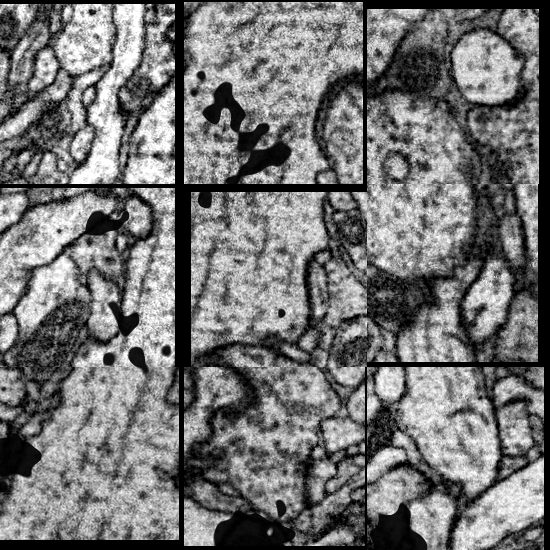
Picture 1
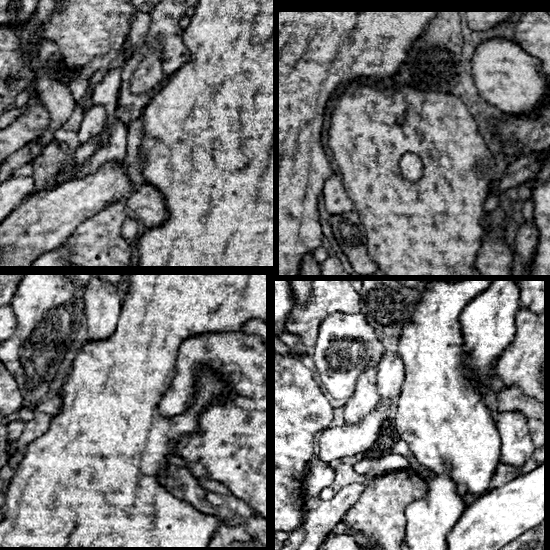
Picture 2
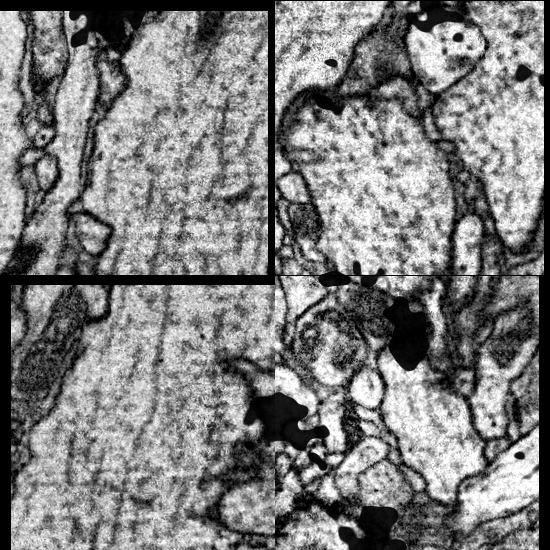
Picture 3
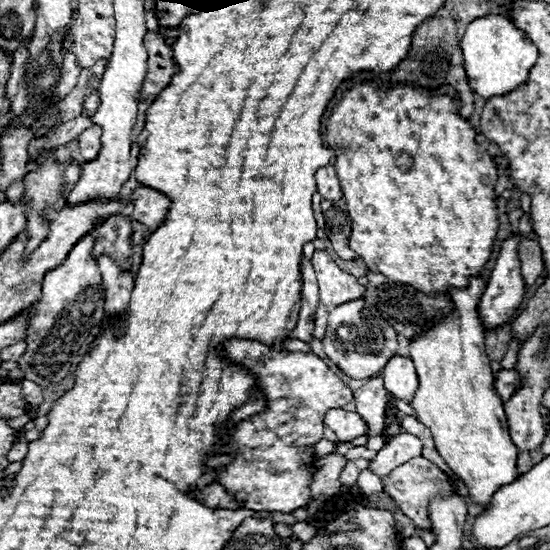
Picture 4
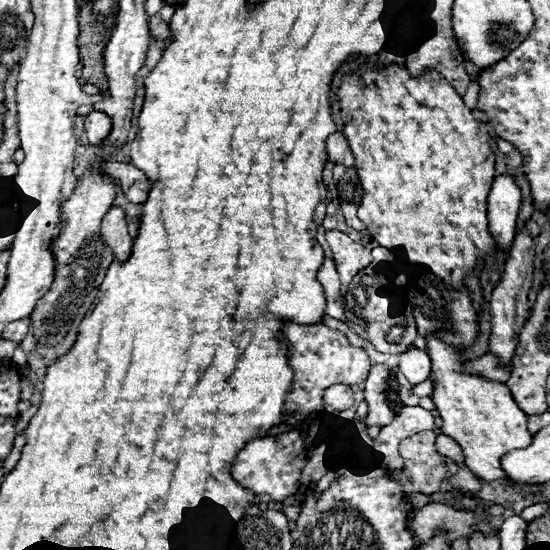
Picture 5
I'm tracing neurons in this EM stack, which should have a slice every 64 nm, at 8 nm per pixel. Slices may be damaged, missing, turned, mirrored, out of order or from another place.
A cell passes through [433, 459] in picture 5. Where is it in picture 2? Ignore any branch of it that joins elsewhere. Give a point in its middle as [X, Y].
[381, 515]

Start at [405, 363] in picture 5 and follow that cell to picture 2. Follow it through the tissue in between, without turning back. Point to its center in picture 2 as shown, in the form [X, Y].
[392, 372]

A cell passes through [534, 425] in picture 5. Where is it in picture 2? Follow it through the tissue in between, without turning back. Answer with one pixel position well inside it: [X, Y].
[505, 474]

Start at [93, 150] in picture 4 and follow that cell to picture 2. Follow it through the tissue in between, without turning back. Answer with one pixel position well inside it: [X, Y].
[95, 119]

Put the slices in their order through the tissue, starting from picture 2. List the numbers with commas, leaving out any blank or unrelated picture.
2, 1, 4, 3, 5

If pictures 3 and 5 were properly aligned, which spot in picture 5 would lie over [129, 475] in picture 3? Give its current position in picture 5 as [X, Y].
[143, 425]

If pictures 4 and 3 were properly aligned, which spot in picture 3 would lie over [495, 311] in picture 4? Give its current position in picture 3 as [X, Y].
[457, 305]

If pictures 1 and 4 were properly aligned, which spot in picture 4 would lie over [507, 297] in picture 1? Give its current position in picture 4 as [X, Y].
[519, 300]

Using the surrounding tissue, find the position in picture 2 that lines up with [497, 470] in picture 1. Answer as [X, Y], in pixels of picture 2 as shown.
[498, 475]

